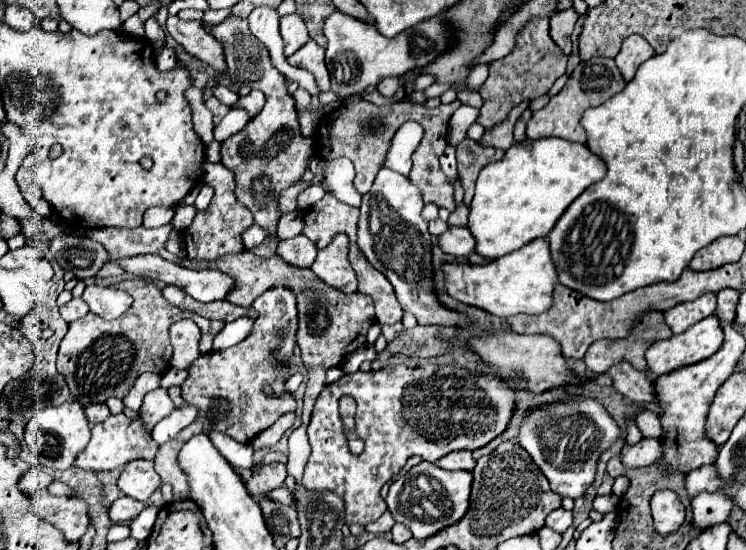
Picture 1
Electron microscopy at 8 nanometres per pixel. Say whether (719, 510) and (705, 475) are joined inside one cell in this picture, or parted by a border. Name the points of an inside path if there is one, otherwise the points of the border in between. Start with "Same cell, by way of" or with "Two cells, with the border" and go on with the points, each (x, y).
Two cells, with the border (692, 500), (697, 495), (699, 495), (699, 493), (714, 493), (715, 491), (717, 491), (717, 489), (725, 488)

